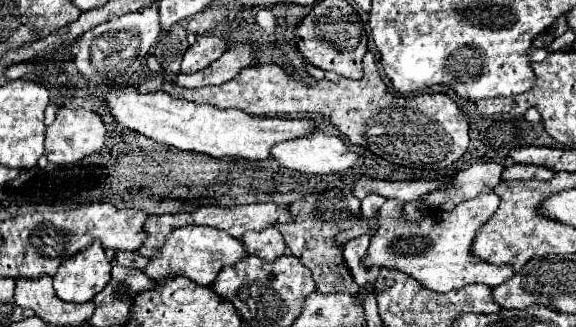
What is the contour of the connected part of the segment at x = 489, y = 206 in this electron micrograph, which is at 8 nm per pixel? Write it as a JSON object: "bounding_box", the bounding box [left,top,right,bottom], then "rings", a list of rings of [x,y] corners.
{"bounding_box":[361,193,513,293],"rings":[[[481,193],[475,199],[459,203],[455,209],[447,213],[427,215],[415,223],[397,217],[393,209],[381,209],[379,215],[383,215],[383,225],[371,237],[371,247],[361,263],[363,267],[375,265],[375,267],[397,269],[435,293],[447,293],[471,283],[497,287],[499,283],[513,277],[513,269],[485,263],[469,253],[475,233],[497,211],[497,207],[499,207],[497,195]]]}

